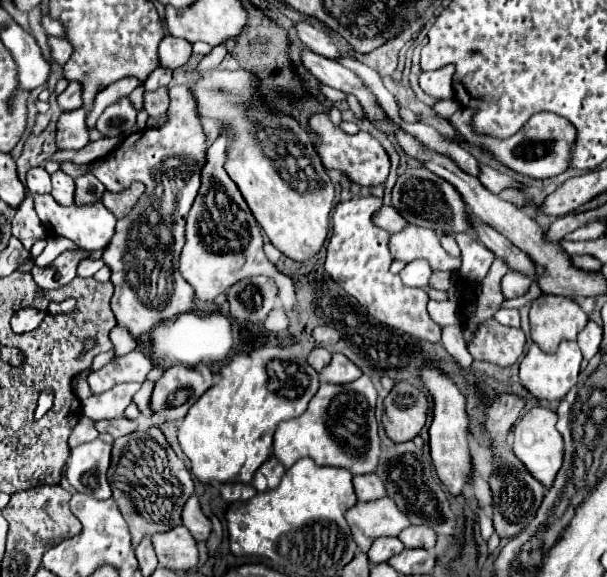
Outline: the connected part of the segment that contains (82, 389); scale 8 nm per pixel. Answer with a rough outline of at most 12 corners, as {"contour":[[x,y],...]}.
{"contour":[[87,369],[77,375],[74,393],[83,400],[92,396]]}

